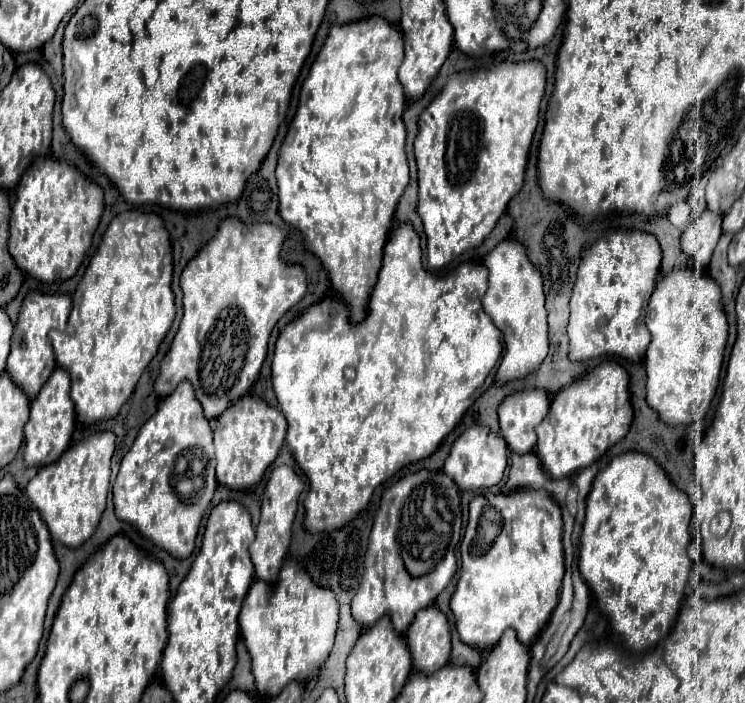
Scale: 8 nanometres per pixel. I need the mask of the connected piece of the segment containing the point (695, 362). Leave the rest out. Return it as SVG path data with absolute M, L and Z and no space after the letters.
M690 267L674 269L660 275L652 299L646 311L646 325L652 333L652 343L648 345L644 367L648 373L646 381L646 401L658 413L660 421L670 427L680 427L700 421L706 415L712 399L720 385L720 373L724 361L724 347L728 339L728 321L720 307L720 287L708 273L698 273Z

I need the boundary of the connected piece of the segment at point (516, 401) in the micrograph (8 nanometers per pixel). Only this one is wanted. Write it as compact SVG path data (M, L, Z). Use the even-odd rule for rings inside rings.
M540 389L514 393L500 403L500 435L506 439L510 451L526 453L534 449L536 427L548 415L548 407L548 395Z

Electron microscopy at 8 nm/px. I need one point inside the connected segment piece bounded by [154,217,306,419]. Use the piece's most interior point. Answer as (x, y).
(237, 287)

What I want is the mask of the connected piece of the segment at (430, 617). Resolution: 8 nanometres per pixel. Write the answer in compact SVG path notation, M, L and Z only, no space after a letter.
M436 605L418 611L406 633L406 643L416 671L432 675L438 667L444 667L450 657L450 625L446 615Z

